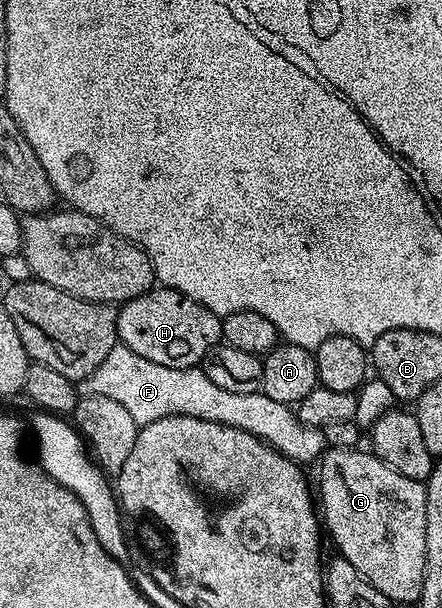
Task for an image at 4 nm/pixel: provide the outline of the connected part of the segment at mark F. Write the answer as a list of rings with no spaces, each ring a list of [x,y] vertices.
[[[116,343],[86,377],[85,386],[88,394],[105,396],[121,403],[139,427],[166,417],[196,417],[222,425],[236,425],[238,429],[260,437],[289,460],[300,463],[318,462],[328,448],[322,428],[307,425],[292,406],[277,403],[277,399],[269,399],[269,395],[262,391],[225,391],[199,367],[174,369],[161,367],[161,363],[149,363],[149,359],[141,359],[137,351],[129,351],[129,347],[121,343]]]

